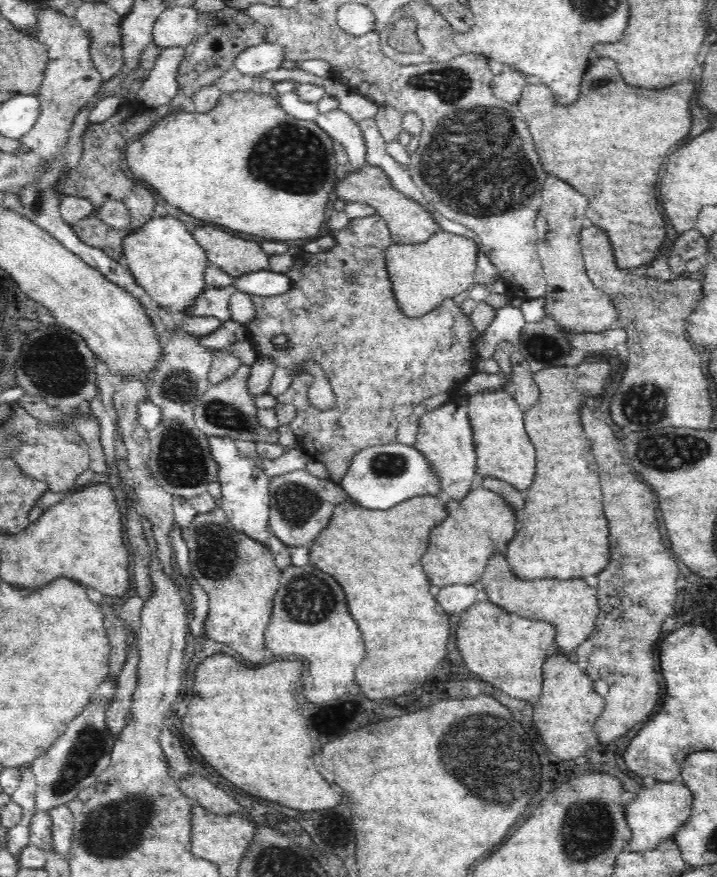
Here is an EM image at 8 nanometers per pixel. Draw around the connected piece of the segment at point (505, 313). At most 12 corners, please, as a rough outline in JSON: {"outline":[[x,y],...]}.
{"outline":[[521,307],[497,309],[475,344],[478,358],[492,358],[500,340],[516,346],[525,326]]}

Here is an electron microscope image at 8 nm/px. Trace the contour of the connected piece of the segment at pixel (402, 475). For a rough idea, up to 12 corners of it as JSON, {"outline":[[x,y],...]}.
{"outline":[[414,445],[357,452],[338,483],[349,498],[388,510],[440,494],[433,462]]}

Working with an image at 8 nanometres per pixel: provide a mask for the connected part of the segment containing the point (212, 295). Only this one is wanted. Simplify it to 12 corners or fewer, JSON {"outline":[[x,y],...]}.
{"outline":[[205,286],[181,313],[212,316],[233,318],[228,307],[234,287]]}

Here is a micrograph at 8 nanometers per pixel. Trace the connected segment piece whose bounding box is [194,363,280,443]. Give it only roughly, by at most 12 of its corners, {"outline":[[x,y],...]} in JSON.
{"outline":[[250,365],[211,385],[196,405],[208,437],[278,443],[256,419]]}

